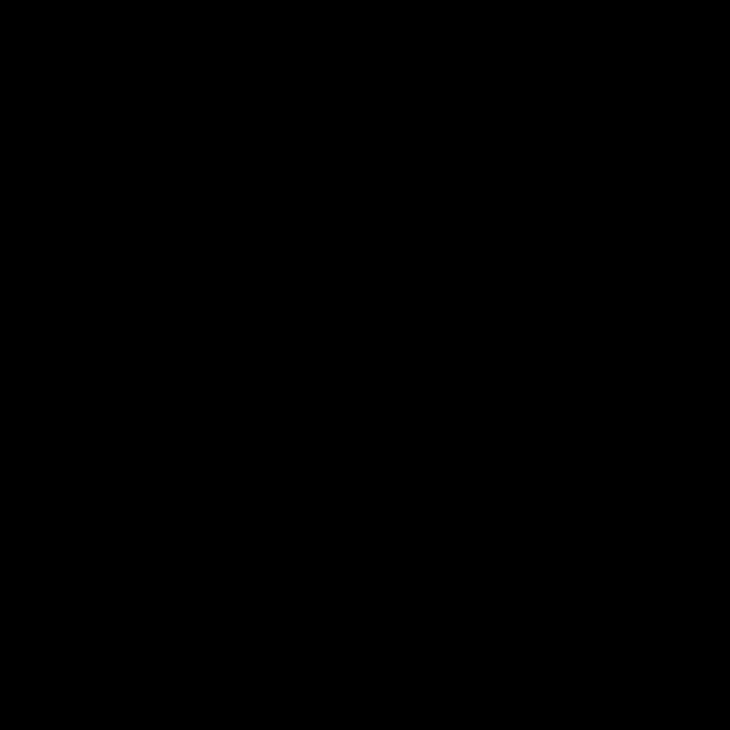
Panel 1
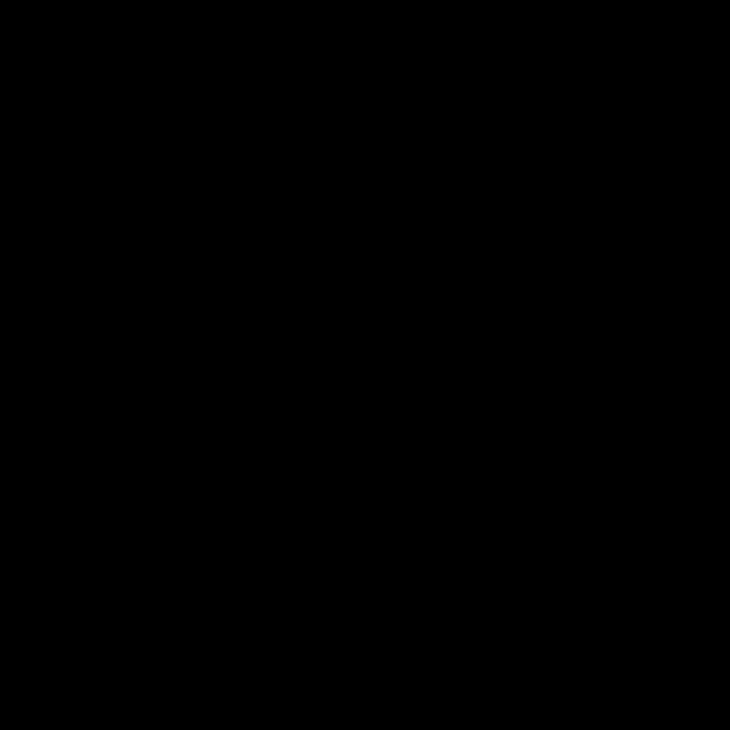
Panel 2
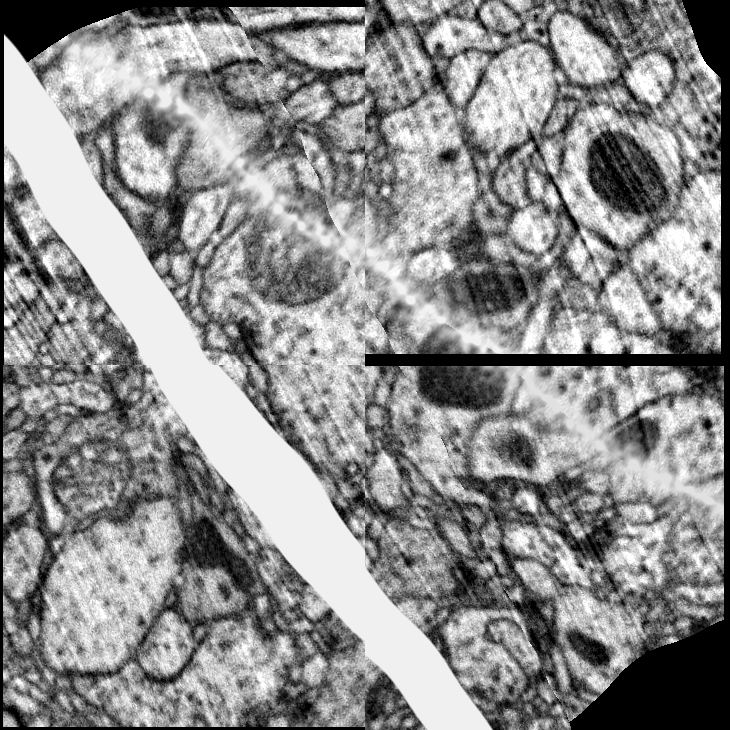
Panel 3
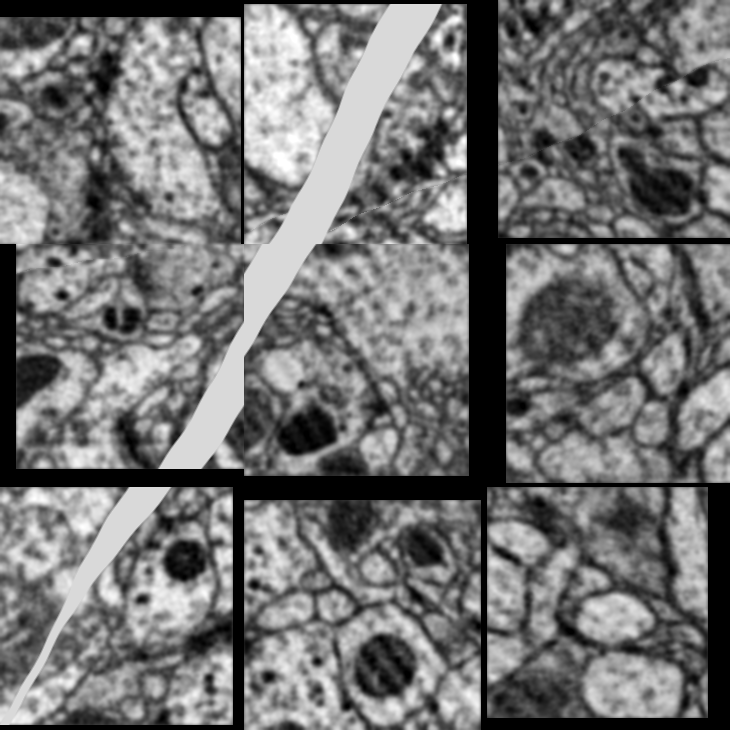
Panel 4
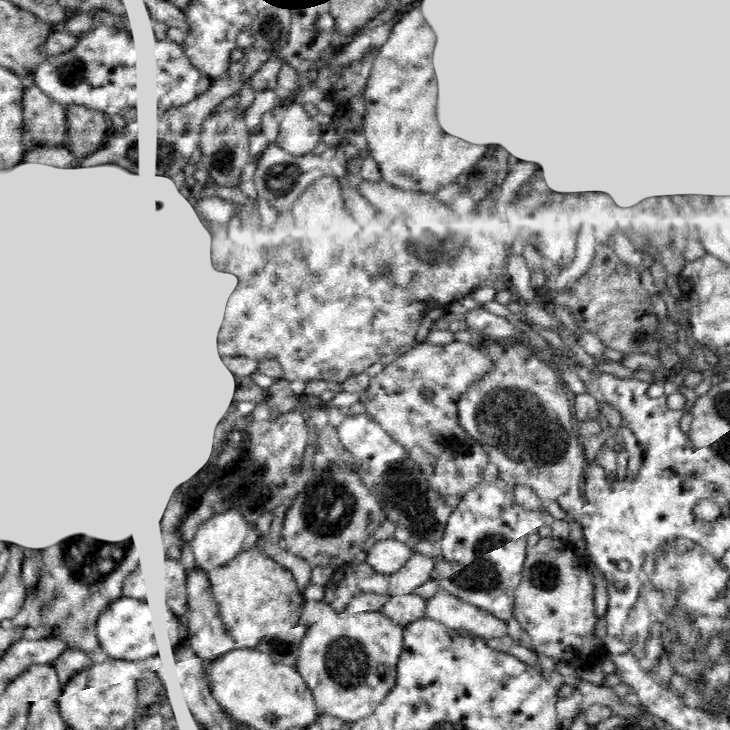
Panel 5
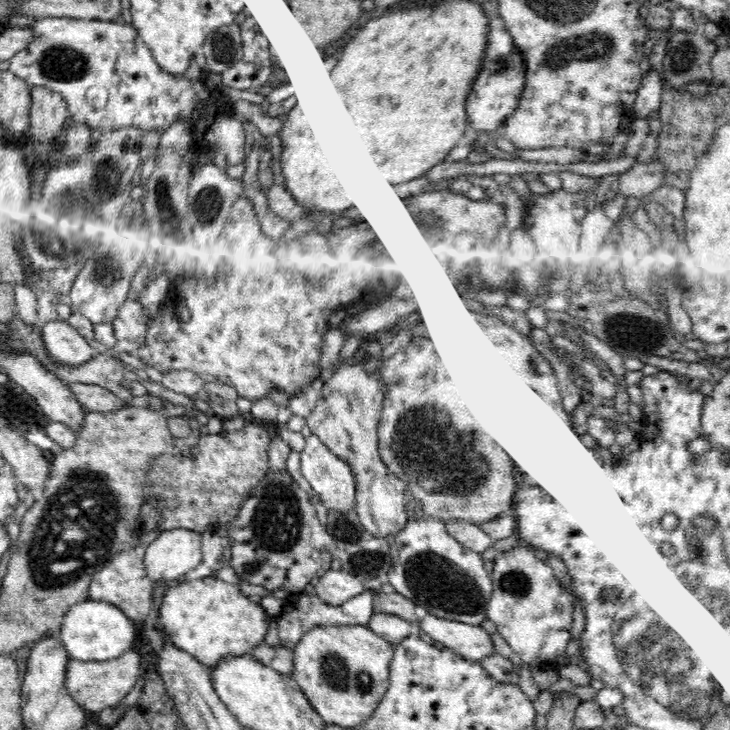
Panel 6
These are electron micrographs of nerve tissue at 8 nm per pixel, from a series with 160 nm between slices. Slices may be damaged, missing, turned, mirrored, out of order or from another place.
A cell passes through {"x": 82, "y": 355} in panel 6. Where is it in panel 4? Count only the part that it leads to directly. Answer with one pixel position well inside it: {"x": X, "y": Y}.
{"x": 664, "y": 363}

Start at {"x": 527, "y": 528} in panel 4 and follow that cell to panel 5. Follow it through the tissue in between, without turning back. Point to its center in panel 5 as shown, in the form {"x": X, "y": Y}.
{"x": 218, "y": 538}

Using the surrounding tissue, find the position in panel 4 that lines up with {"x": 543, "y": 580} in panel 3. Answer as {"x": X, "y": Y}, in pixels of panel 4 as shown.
{"x": 100, "y": 371}

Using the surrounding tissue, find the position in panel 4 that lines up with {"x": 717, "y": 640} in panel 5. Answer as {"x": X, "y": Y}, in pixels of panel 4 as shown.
{"x": 3, "y": 619}

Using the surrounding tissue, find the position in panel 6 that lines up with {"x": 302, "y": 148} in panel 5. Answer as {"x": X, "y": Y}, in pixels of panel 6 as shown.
{"x": 234, "y": 166}

